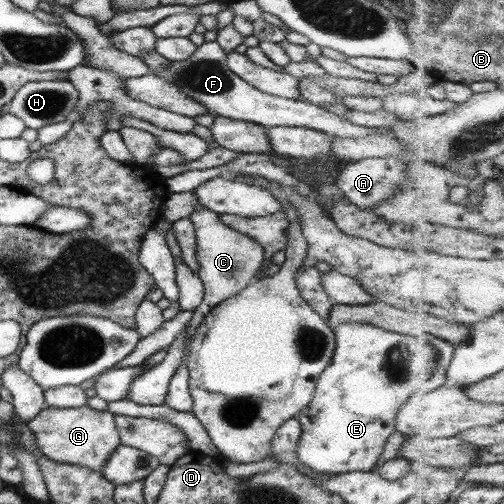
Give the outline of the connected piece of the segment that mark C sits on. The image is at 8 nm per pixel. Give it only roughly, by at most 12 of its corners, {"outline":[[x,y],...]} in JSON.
{"outline":[[195,207],[195,271],[202,301],[186,326],[185,354],[203,317],[244,290],[263,247]]}

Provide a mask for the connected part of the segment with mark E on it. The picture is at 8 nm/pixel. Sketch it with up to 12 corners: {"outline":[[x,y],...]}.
{"outline":[[365,323],[294,417],[296,458],[367,472],[411,394],[447,384],[456,345]]}

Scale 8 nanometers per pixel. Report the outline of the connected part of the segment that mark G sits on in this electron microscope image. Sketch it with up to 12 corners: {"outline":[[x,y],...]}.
{"outline":[[49,408],[26,424],[38,452],[101,472],[120,446],[108,411]]}

